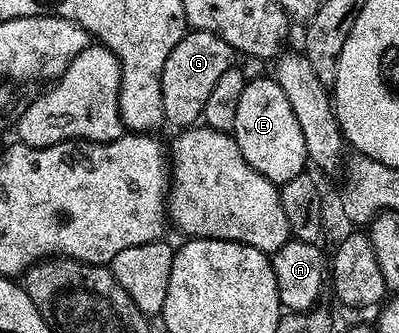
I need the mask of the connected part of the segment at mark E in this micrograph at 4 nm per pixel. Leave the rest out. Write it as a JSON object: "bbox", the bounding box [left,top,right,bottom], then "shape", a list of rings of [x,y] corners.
{"bbox":[232,78,309,185],"shape":[[[272,78],[266,80],[250,79],[246,83],[243,95],[239,98],[239,110],[235,110],[235,126],[232,136],[243,154],[247,158],[249,165],[263,178],[267,178],[272,184],[282,185],[291,182],[291,178],[302,175],[309,164],[309,155],[307,154],[307,142],[303,142],[303,130],[299,130],[299,122],[295,118],[295,110],[291,110],[291,102],[287,102],[287,94],[277,81]]]}

